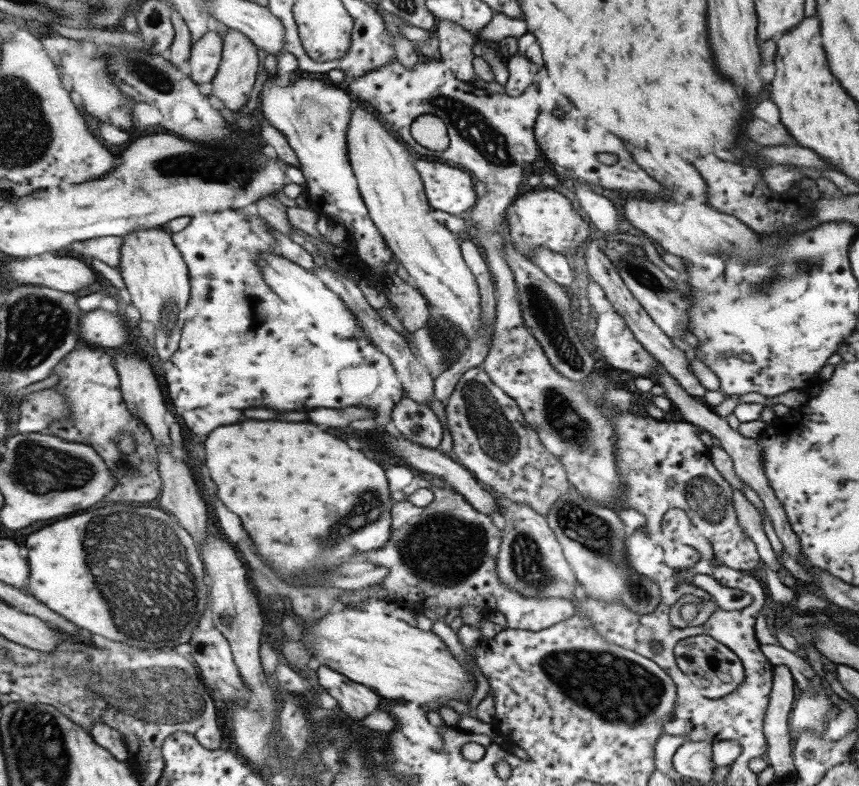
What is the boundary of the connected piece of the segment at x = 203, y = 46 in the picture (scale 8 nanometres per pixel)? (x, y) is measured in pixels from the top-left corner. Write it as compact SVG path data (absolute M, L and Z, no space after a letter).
M216 30L204 33L192 46L186 62L189 77L198 85L211 82L221 63L223 38Z

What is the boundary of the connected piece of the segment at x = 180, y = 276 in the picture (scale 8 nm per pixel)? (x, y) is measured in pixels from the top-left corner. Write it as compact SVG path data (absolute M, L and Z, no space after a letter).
M163 228L134 229L123 238L118 269L141 320L154 326L153 346L159 358L169 359L179 349L183 323L180 315L191 293L189 270L172 236Z

